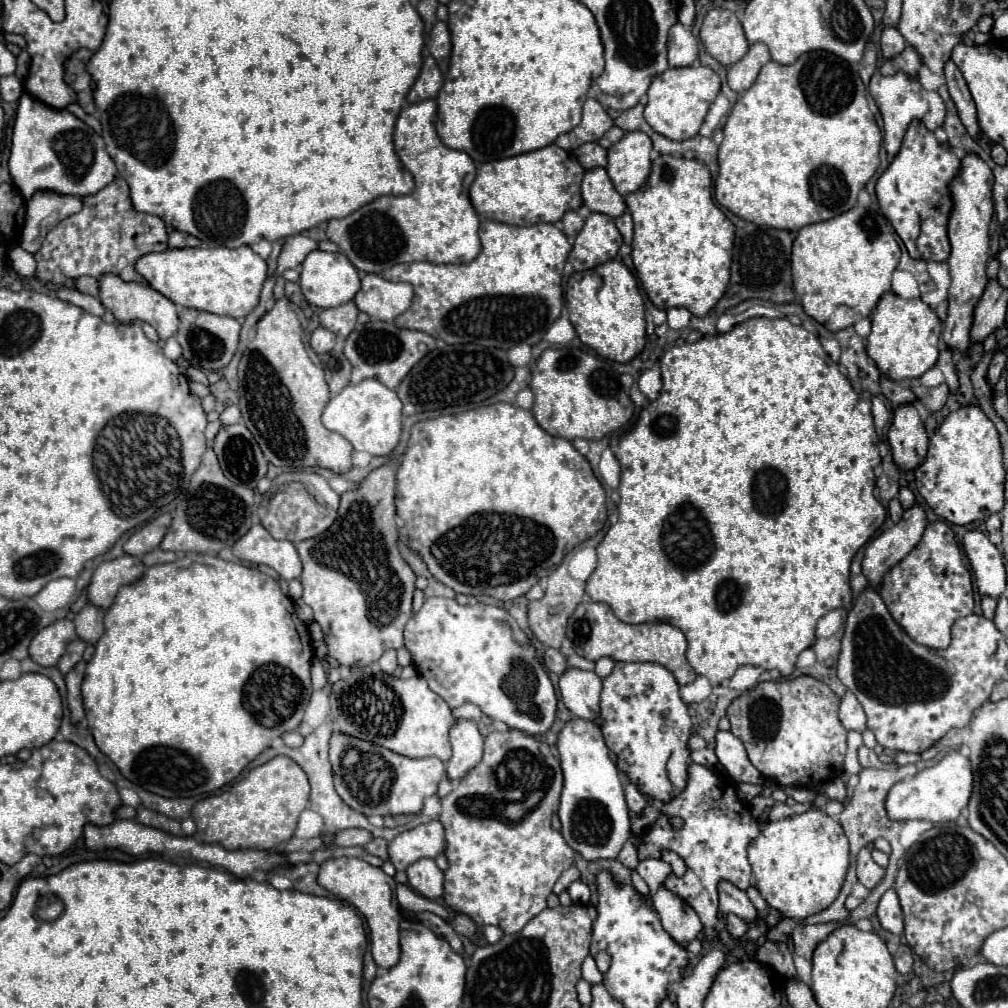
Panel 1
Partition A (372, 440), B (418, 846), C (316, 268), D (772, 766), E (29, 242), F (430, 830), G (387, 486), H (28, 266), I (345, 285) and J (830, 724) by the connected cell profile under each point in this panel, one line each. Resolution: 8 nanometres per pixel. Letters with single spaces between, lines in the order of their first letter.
A
B F
C I
D J
E
G
H

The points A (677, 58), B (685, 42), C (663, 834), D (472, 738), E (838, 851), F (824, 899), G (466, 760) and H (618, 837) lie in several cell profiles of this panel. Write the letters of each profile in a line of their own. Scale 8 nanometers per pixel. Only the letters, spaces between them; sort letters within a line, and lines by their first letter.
A B
C
D G
E F
H

